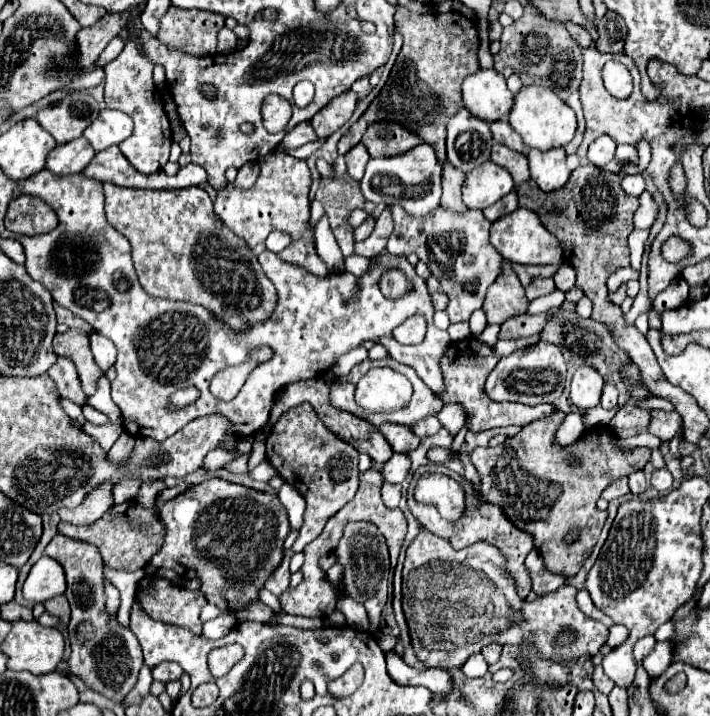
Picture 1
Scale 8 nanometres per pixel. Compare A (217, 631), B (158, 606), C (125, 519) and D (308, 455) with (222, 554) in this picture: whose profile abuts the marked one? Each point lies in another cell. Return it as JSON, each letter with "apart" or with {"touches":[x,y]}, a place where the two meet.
{"A":{"touches":[229,613]},"B":{"touches":[203,595]},"C":{"touches":[163,535]},"D":{"touches":[274,569]}}

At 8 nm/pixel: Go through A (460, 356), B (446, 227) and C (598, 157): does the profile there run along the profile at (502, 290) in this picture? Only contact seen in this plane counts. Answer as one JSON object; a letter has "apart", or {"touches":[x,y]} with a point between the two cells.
{"A":"apart","B":{"touches":[491,284]},"C":"apart"}

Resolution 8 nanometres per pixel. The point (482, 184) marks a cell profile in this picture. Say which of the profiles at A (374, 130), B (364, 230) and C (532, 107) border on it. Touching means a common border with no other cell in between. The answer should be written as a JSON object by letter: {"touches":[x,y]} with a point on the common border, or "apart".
{"A":"apart","B":"apart","C":"apart"}

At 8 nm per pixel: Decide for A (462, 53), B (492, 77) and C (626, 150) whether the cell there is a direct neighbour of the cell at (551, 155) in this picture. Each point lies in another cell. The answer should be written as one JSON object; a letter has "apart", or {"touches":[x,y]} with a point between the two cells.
{"A":"apart","B":"apart","C":"apart"}

